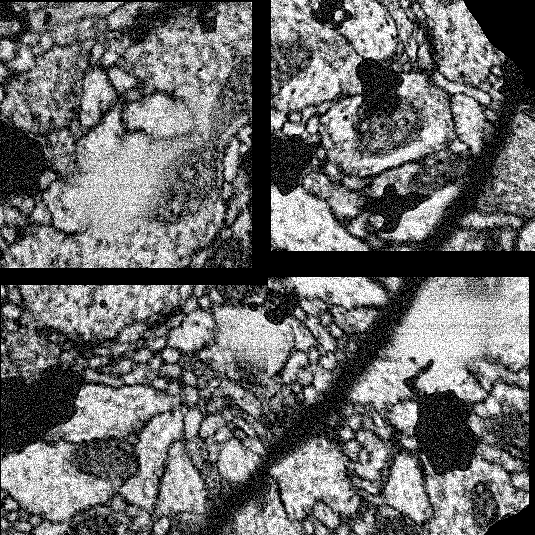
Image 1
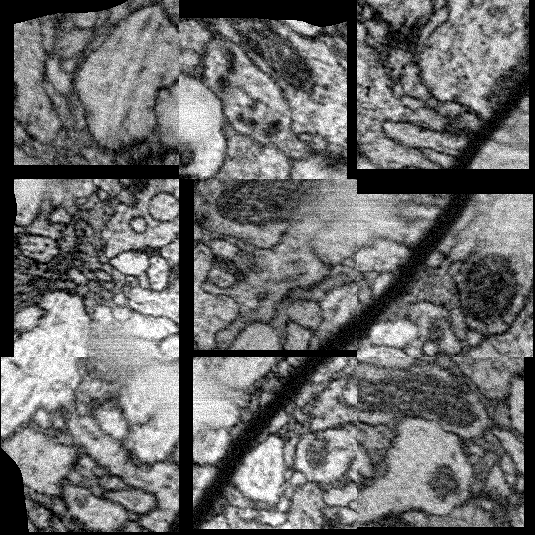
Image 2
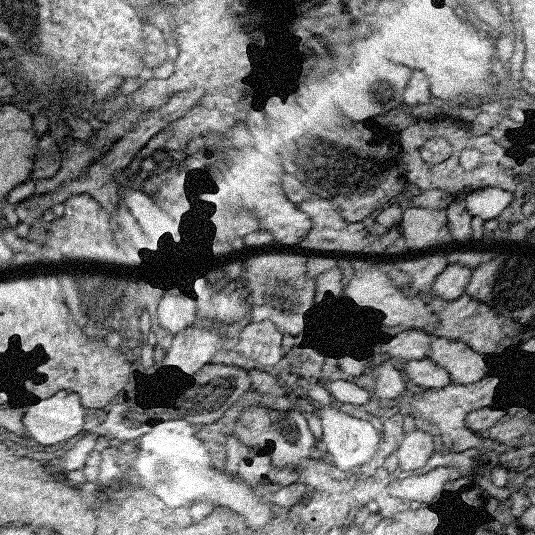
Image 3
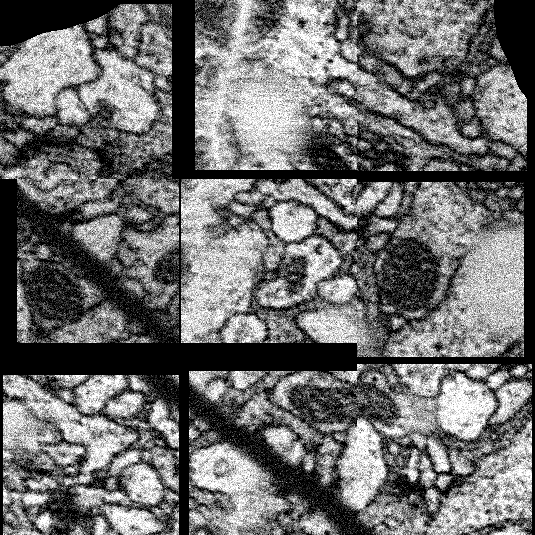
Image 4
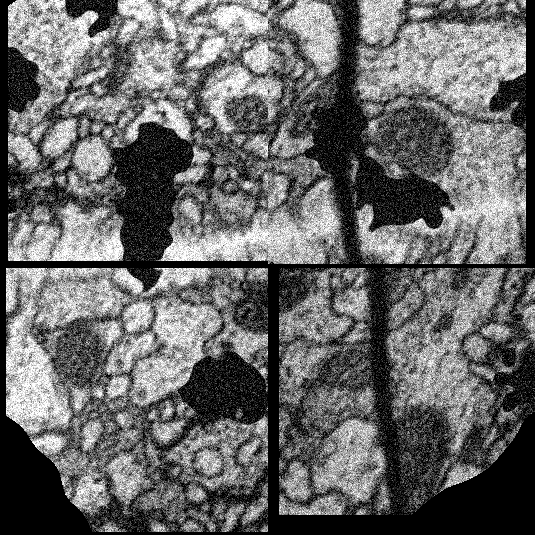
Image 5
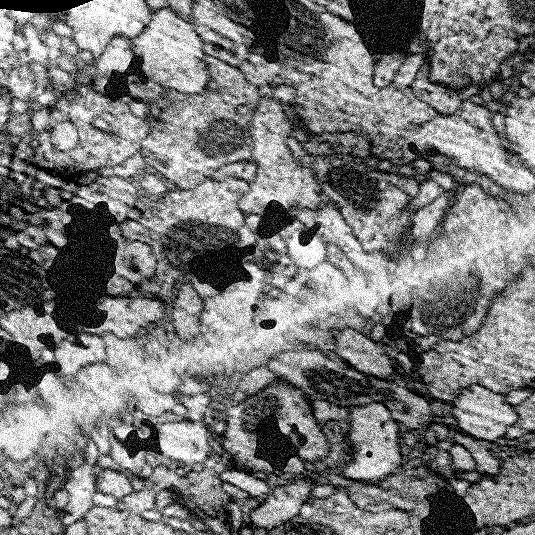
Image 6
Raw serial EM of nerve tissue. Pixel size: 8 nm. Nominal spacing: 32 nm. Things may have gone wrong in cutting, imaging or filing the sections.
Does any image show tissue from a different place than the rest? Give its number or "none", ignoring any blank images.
1

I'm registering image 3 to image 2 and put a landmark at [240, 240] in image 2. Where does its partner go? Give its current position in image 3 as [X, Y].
[373, 210]

